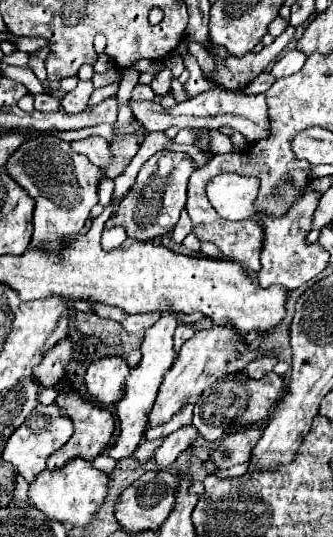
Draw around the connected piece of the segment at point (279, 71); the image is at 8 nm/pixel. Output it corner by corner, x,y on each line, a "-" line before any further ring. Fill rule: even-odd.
290,50
286,56
282,56
280,60
276,60
270,68
270,76
274,78
284,78
284,76
290,76
294,72
298,72
306,62
306,56
298,50

